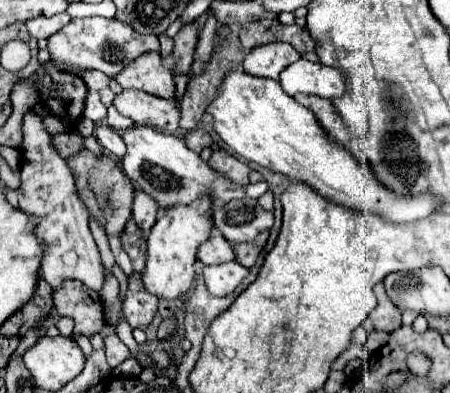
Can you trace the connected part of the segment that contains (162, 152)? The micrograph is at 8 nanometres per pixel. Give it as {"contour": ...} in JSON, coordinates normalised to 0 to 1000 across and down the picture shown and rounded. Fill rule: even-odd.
{"contour":[[[291,323],[273,338],[282,389],[273,399],[273,435],[300,476],[313,476],[322,491],[349,506],[353,527],[380,527],[384,517],[424,517],[442,496],[469,496],[478,511],[513,511],[522,501],[562,501],[576,506],[593,486],[593,466],[558,466],[553,476],[527,476],[509,466],[496,445],[482,445],[433,384],[424,384],[398,344],[358,338],[340,323]]]}

